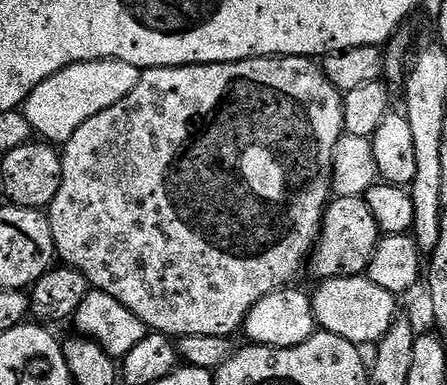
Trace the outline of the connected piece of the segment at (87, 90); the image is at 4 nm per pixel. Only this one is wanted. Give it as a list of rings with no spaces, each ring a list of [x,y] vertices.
[[[83,61],[71,65],[34,87],[22,106],[24,118],[30,123],[33,134],[39,135],[45,142],[63,143],[71,139],[86,119],[94,119],[94,115],[126,99],[126,95],[130,95],[140,82],[141,72],[138,67],[121,61]]]

